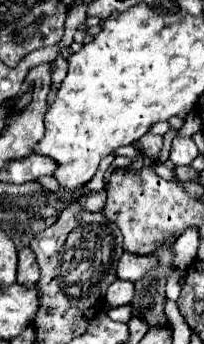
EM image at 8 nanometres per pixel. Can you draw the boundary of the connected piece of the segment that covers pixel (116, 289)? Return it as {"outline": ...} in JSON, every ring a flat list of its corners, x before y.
{"outline":[[115,280,105,296,105,302,109,306,123,306,131,302,131,296,135,296,135,284,131,280]]}

